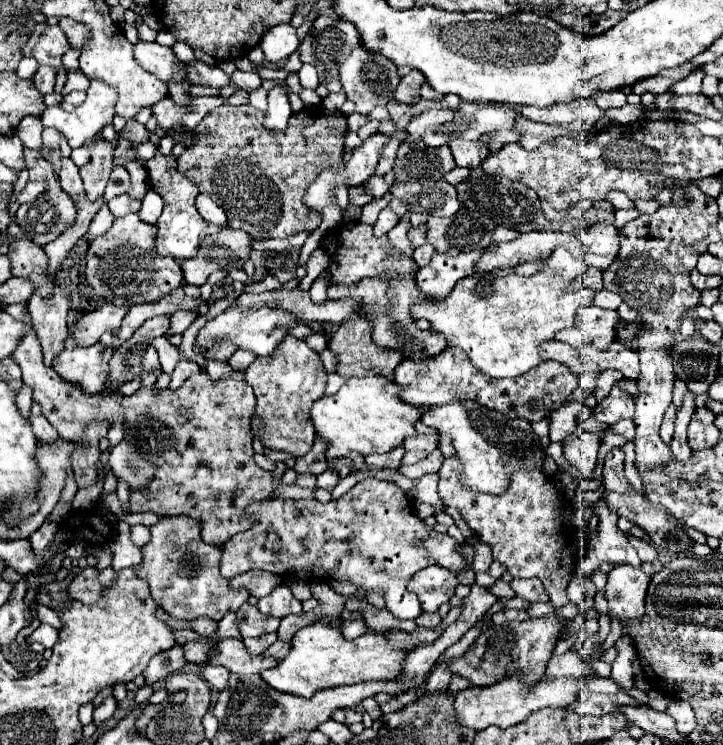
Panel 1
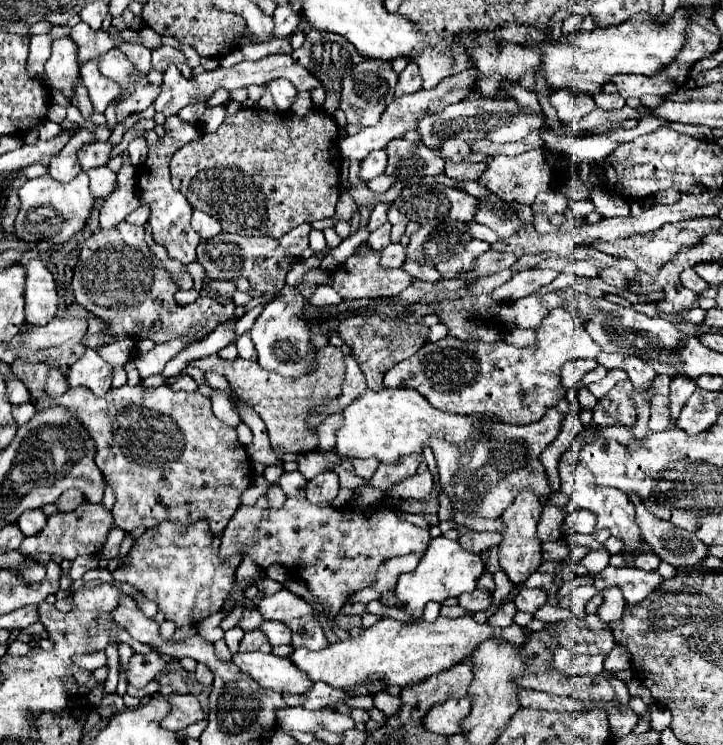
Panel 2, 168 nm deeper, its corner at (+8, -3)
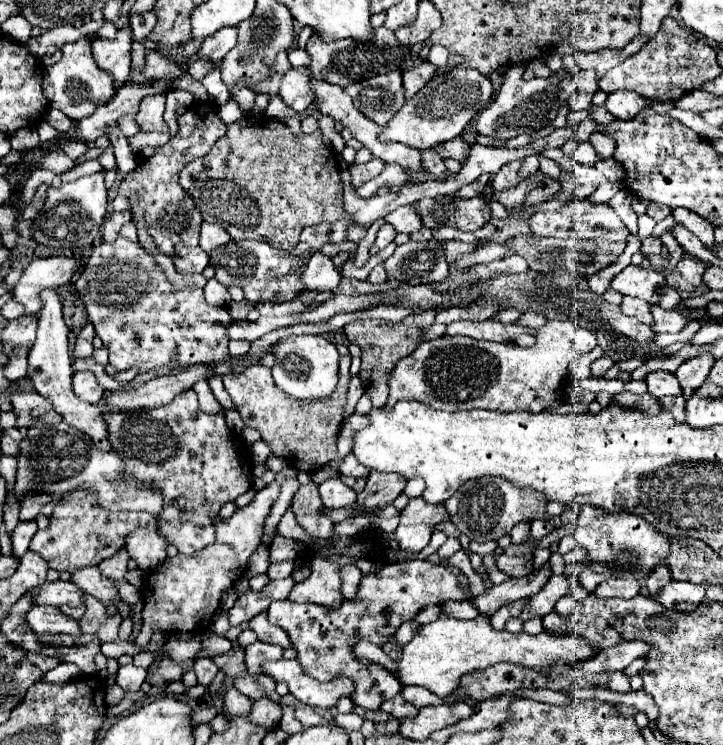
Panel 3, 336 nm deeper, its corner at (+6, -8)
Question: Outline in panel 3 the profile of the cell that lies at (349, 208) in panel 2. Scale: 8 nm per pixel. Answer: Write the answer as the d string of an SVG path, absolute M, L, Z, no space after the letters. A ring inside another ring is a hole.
M350 218L340 220L336 224L322 222L318 226L310 226L302 230L300 244L292 254L286 254L278 248L268 246L266 242L256 242L256 240L230 240L230 244L224 244L216 250L210 252L210 266L216 272L216 280L224 284L226 288L230 286L240 286L244 290L244 296L252 300L254 304L260 300L272 300L272 302L290 302L300 294L300 272L304 272L310 256L320 250L328 242L342 242L346 236L346 228L350 226Z

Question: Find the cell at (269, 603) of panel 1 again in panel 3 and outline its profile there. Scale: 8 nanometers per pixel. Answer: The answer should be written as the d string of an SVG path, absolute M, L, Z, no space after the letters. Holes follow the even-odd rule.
M406 560L406 562L398 562L398 564L386 564L382 566L376 574L362 574L362 582L358 586L356 598L354 600L344 600L344 604L340 608L324 608L320 604L296 604L290 600L278 600L272 602L268 608L268 620L280 628L284 628L298 652L298 662L302 664L302 668L314 676L320 682L332 680L336 676L346 676L350 680L356 682L356 690L352 694L352 700L356 706L364 706L368 710L378 710L380 704L384 700L394 698L400 690L402 684L396 680L394 674L390 674L384 666L380 664L372 664L372 668L364 668L364 660L356 658L352 652L352 644L350 638L352 636L360 636L360 640L370 640L376 646L382 646L390 636L394 636L394 632L400 628L402 622L406 620L414 620L418 616L418 612L422 608L426 608L428 604L444 604L448 600L468 600L470 592L462 590L458 586L458 578L444 566L444 564L434 564L428 560Z

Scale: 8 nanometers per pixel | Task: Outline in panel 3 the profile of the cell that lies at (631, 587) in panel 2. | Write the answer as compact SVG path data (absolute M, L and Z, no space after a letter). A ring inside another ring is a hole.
M672 580L656 596L656 602L660 602L666 608L674 608L678 612L694 612L700 606L700 602L704 600L704 592L706 592L704 586Z

